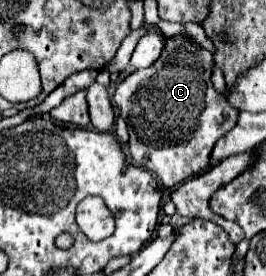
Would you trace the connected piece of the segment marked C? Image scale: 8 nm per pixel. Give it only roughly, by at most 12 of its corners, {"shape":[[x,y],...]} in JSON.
{"shape":[[170,36],[114,92],[130,156],[164,188],[210,166],[238,110],[214,54]]}

